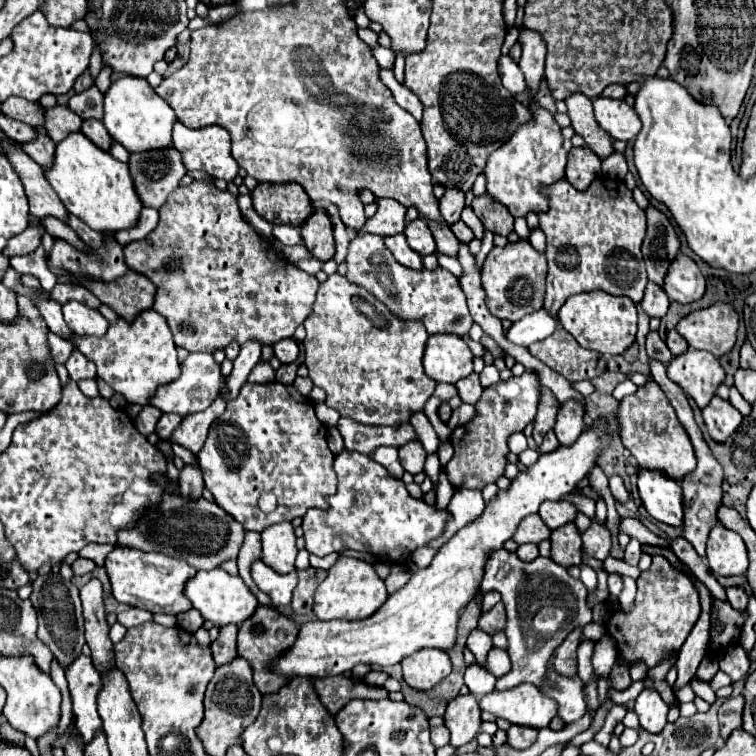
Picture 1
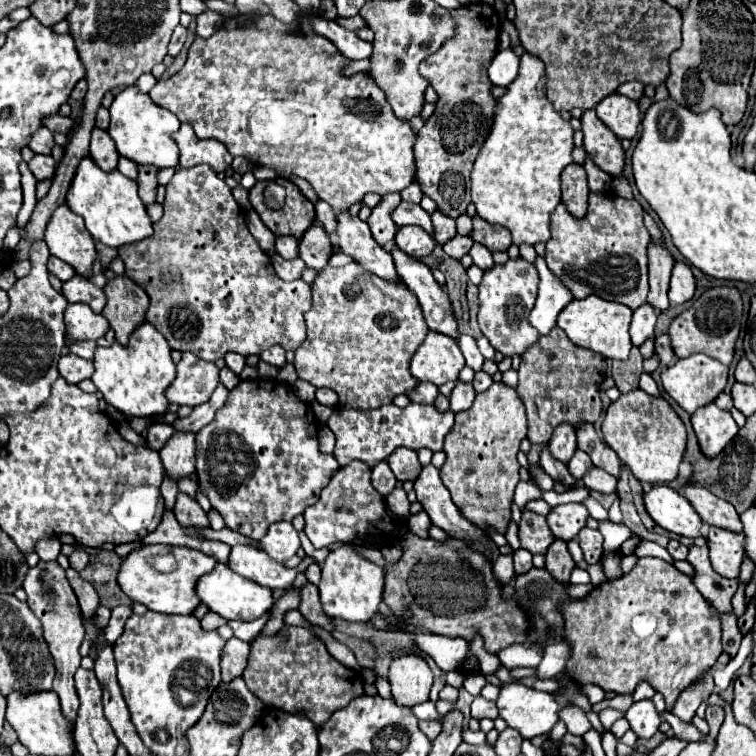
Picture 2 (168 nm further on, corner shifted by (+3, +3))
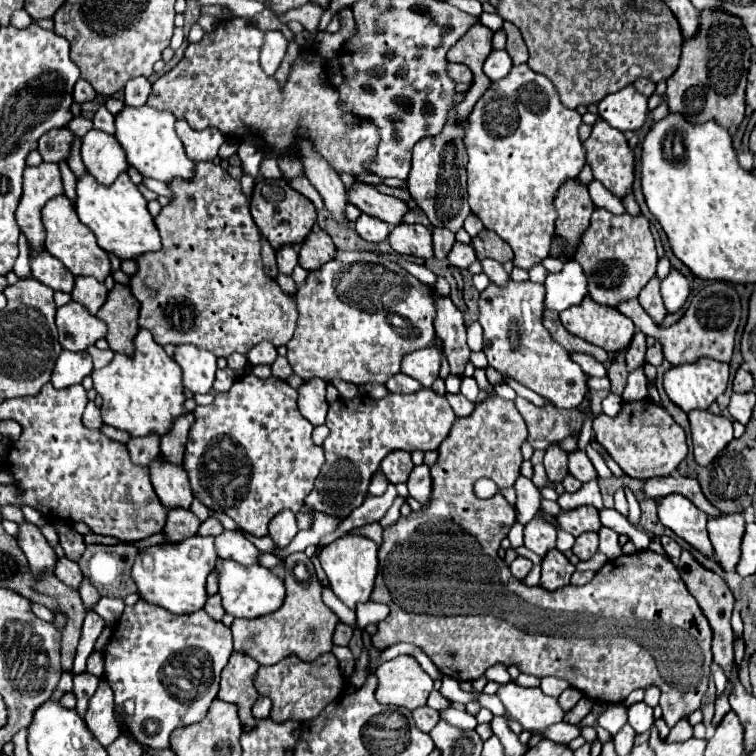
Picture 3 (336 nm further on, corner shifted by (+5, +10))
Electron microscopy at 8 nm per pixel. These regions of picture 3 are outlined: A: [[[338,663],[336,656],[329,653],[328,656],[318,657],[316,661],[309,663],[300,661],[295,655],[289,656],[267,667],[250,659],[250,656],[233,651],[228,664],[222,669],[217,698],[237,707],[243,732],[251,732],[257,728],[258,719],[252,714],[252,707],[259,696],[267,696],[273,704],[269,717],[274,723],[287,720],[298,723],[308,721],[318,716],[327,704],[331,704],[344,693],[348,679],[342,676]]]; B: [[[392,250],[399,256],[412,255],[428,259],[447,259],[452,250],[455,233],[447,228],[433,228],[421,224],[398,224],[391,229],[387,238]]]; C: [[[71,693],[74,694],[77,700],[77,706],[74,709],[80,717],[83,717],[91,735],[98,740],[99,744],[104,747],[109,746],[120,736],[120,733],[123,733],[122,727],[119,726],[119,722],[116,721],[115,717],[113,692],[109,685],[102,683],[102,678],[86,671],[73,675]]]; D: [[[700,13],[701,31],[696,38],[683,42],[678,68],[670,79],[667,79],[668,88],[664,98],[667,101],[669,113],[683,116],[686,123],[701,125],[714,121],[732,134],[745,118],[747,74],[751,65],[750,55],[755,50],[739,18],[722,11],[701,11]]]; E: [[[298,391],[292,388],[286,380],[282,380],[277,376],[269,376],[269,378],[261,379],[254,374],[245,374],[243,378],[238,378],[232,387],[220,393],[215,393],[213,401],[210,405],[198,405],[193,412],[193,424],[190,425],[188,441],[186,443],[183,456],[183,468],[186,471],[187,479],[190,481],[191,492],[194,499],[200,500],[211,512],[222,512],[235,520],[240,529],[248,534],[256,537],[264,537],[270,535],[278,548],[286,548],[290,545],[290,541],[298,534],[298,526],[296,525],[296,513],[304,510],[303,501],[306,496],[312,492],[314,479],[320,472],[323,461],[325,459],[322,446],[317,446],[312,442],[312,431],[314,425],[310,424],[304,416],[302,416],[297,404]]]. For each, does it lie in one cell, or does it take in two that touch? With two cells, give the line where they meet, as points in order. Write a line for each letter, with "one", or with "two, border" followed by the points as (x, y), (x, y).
A: two, border (261, 665), (257, 669), (254, 678), (254, 685), (259, 695)
B: two, border (431, 229), (432, 243), (433, 256)
C: two, border (102, 683), (95, 689), (87, 701), (83, 716)
D: one
E: two, border (295, 513), (289, 508), (283, 508), (268, 522), (269, 534)

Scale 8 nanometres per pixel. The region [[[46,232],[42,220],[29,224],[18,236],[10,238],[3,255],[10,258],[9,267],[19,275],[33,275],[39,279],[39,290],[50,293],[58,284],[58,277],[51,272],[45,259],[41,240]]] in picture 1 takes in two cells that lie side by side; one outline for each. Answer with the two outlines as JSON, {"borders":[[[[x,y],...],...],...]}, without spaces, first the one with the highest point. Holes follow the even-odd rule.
{"borders":[[[[42,220],[37,224],[29,224],[27,229],[18,236],[10,238],[7,246],[3,249],[3,255],[12,258],[15,256],[28,255],[42,247],[41,240],[46,232]]],[[[39,247],[32,254],[10,258],[9,267],[19,275],[33,275],[39,279],[39,290],[50,293],[58,284],[58,277],[51,272],[48,261],[45,259],[44,248]]]]}

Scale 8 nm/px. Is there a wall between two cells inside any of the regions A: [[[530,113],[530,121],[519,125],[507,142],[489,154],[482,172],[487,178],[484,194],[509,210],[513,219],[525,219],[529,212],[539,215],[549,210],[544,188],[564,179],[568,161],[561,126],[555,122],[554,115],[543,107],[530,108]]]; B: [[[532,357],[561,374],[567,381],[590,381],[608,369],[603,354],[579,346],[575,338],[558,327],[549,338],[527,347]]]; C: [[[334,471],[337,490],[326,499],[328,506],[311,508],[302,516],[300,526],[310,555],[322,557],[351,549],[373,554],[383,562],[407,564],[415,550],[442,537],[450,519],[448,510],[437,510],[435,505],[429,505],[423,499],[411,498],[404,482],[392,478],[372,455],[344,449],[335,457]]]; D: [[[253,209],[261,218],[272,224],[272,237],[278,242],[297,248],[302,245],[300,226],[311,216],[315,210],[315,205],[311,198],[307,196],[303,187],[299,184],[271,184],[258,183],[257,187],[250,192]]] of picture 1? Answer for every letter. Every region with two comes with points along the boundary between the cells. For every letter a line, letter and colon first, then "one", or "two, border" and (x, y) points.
A: one
B: one
C: one
D: two, border (272, 225), (285, 223), (299, 227)

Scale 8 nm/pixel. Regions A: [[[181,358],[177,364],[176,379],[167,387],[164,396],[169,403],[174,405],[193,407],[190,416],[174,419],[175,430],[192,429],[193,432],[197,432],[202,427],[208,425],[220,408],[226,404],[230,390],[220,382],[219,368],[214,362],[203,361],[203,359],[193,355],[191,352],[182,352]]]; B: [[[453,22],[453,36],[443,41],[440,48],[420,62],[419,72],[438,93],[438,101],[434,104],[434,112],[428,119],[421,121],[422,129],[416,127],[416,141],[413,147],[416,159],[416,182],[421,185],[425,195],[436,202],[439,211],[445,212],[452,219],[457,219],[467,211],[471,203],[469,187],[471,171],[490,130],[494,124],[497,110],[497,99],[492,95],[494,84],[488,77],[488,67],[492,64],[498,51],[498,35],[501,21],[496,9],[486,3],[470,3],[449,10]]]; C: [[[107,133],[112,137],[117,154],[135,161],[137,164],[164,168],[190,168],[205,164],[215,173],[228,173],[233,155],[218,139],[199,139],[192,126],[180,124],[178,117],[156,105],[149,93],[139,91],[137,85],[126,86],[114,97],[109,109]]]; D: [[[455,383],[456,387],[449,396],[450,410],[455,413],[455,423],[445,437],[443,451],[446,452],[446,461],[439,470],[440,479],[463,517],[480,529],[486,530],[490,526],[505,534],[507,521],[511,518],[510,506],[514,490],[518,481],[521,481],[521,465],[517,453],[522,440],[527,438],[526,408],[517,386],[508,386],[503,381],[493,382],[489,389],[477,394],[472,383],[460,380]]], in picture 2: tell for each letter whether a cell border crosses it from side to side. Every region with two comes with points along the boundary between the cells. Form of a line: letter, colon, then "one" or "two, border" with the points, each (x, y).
A: two, border (219, 381), (209, 398), (193, 408)
B: one
C: two, border (180, 124), (172, 134), (173, 141), (178, 149), (179, 167)
D: two, border (476, 394), (473, 403), (468, 408), (455, 413)

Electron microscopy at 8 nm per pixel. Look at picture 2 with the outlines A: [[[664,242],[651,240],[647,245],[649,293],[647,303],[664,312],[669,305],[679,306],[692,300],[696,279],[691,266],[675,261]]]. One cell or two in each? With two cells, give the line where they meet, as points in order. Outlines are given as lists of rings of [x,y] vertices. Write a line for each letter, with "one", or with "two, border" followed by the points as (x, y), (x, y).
A: two, border (675, 261), (668, 281), (667, 297), (670, 304)

